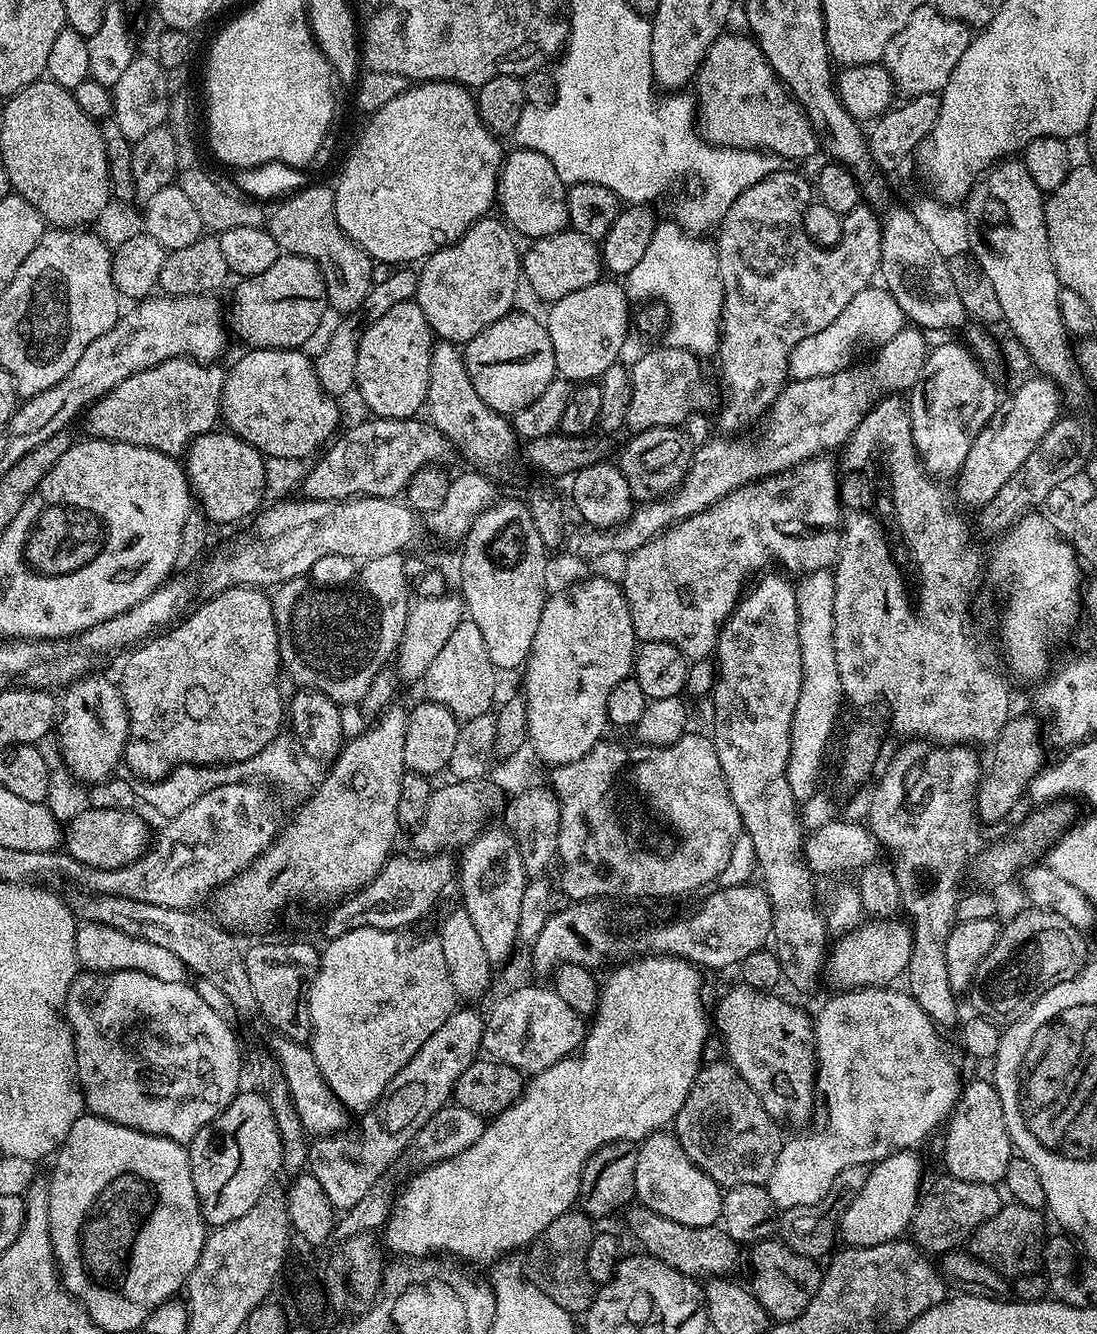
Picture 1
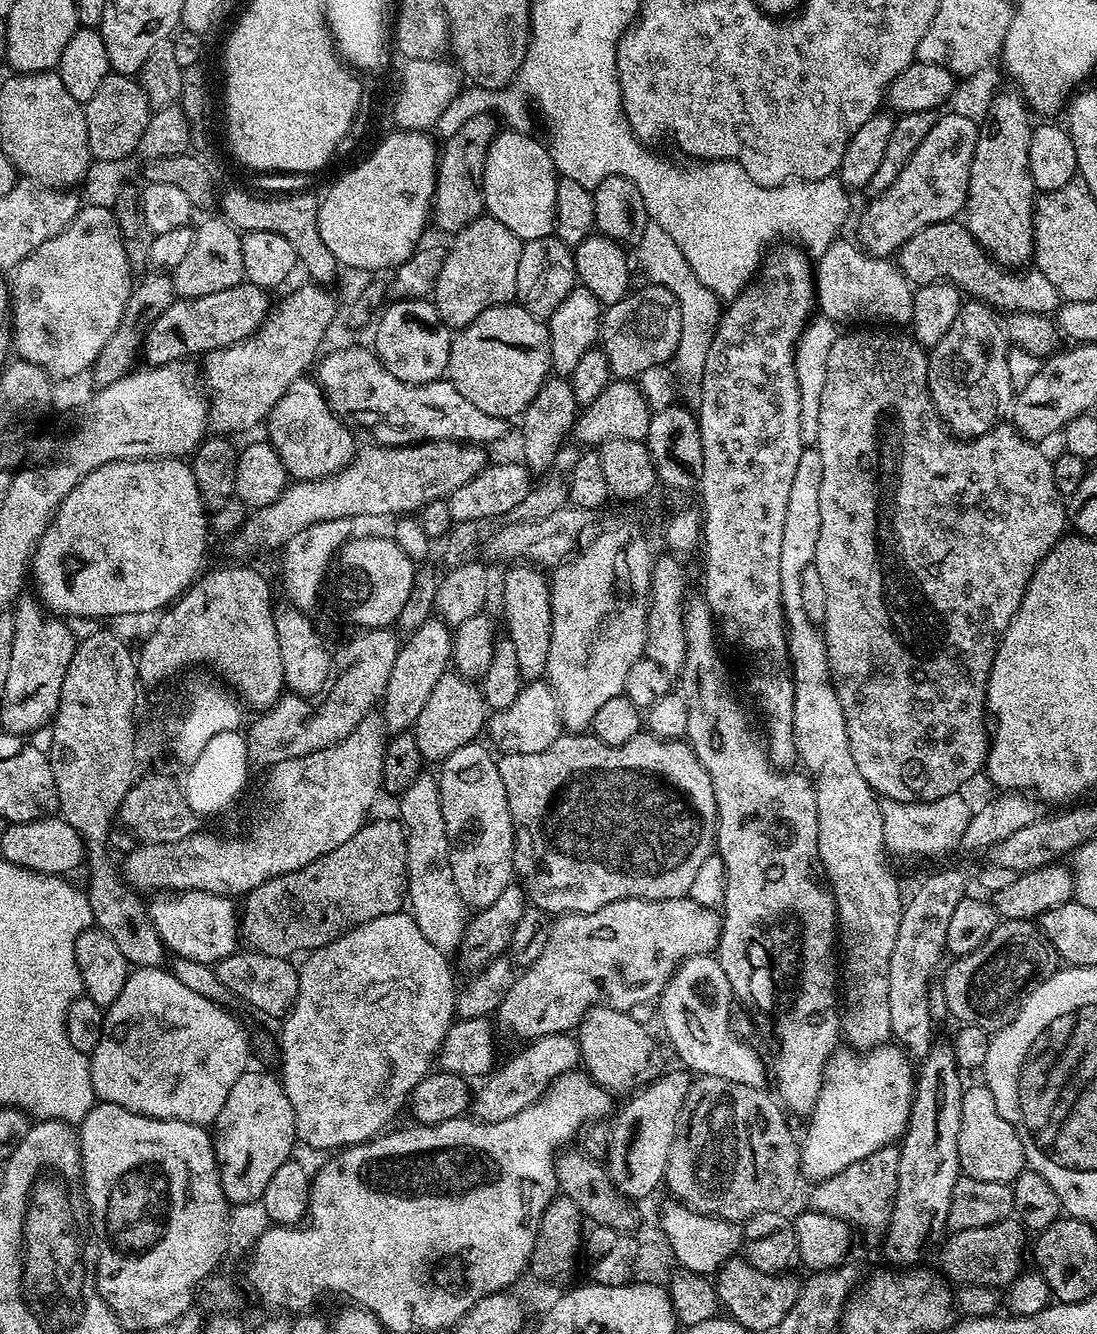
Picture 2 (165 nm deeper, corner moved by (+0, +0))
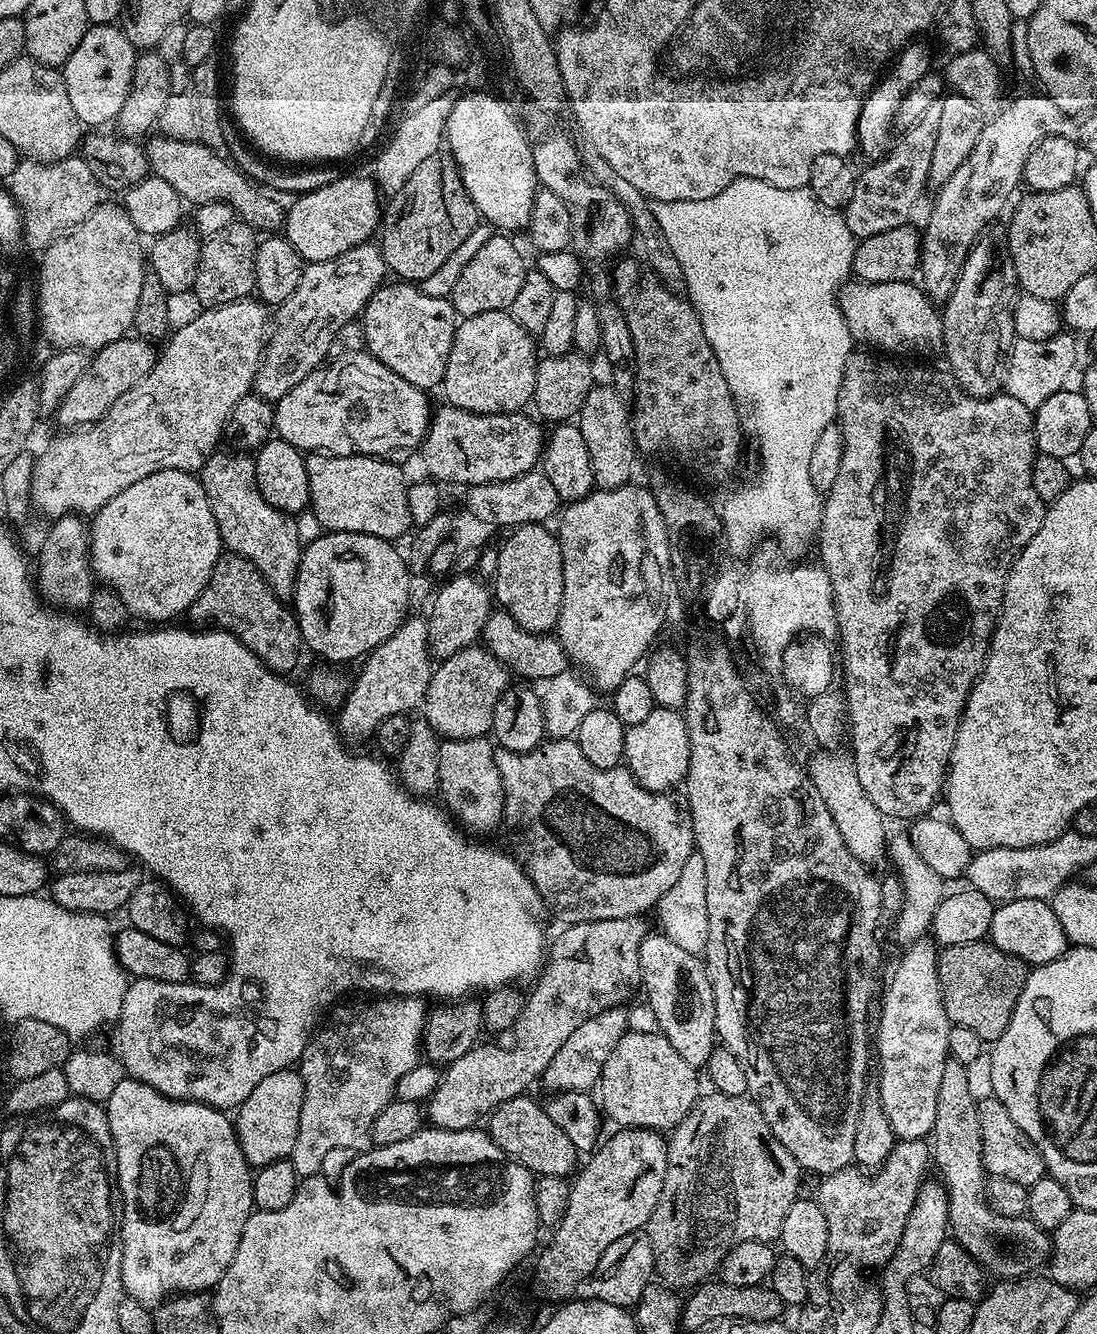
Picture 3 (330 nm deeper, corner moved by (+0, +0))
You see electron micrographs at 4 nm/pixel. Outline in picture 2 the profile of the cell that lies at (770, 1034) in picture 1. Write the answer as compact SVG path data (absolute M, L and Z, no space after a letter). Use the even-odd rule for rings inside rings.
M709 954L707 956L695 956L689 960L684 960L678 965L675 974L670 978L670 982L665 986L664 991L660 993L658 997L658 1005L660 1004L660 1024L664 1027L664 1032L668 1035L668 1040L672 1043L672 1048L676 1051L676 1056L681 1060L685 1069L691 1070L693 1073L699 1074L700 1076L717 1076L718 1078L726 1078L730 1082L742 1082L743 1084L755 1084L757 1086L763 1085L764 1080L764 1068L766 1072L766 1064L760 1061L760 1056L751 1048L750 1043L745 1042L743 1039L735 1036L731 1032L731 1028L728 1025L728 1013L729 1005L733 1003L734 993L730 982L726 978L726 970L722 970L719 959L715 955Z

